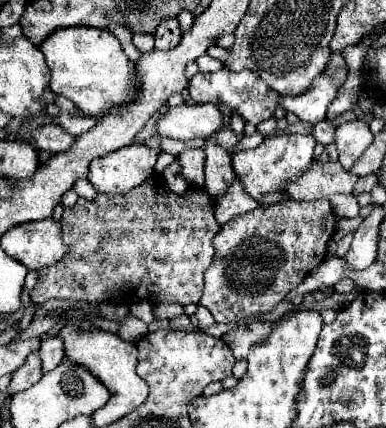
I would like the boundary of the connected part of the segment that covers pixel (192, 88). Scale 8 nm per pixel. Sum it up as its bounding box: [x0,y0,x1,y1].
[189,68,279,126]

